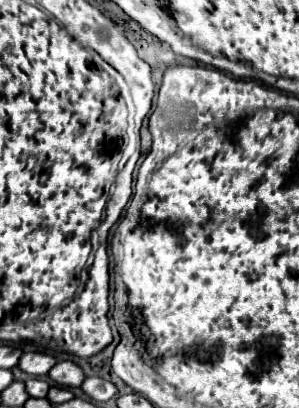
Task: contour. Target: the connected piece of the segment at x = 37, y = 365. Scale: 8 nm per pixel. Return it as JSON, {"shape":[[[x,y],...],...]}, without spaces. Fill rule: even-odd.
{"shape":[[[24,353],[20,357],[20,363],[18,363],[18,367],[24,373],[34,375],[34,377],[48,375],[50,367],[54,367],[54,365],[56,365],[56,359],[50,355],[44,355],[44,353]]]}

